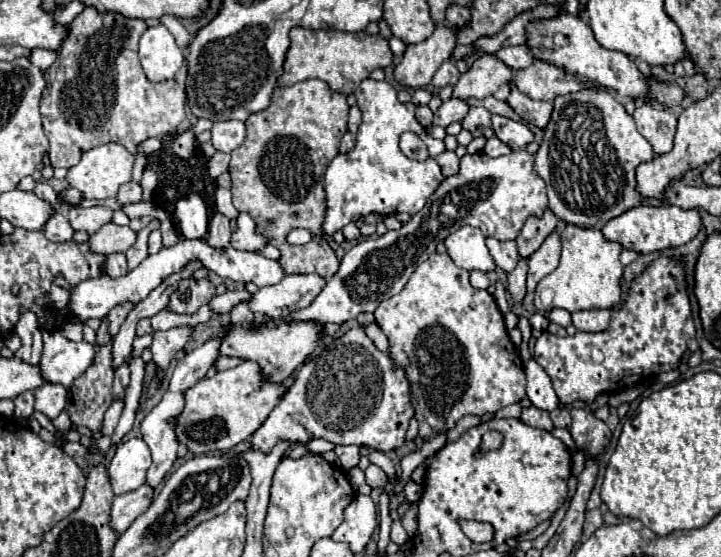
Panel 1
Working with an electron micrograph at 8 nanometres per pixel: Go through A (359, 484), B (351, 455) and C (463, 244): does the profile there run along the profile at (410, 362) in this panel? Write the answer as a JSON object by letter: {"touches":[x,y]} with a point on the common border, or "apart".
{"A":"apart","B":"apart","C":{"touches":[456,264]}}

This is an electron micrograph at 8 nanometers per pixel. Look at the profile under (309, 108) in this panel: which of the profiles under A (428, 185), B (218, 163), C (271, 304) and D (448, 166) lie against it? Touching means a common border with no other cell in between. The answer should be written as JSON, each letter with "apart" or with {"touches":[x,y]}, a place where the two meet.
{"A":{"touches":[324,194]},"B":{"touches":[229,162]},"C":{"touches":[308,273]},"D":"apart"}

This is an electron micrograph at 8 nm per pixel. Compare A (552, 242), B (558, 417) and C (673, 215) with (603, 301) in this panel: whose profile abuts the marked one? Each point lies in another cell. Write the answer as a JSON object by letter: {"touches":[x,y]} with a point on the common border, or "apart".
{"A":{"touches":[556,267]},"B":"apart","C":{"touches":[611,240]}}

